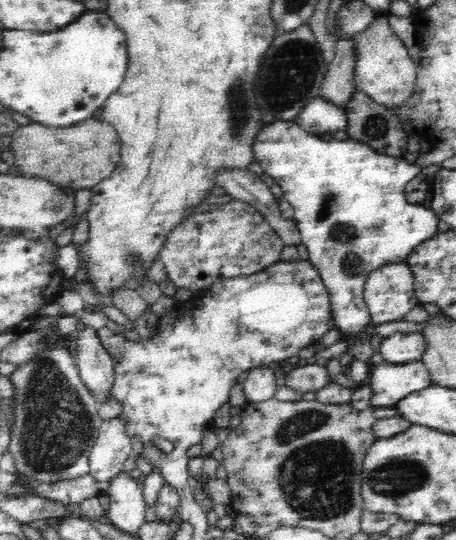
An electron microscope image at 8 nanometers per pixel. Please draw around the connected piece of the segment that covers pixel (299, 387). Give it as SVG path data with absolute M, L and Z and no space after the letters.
M305 362L296 365L295 369L288 371L282 377L282 383L286 388L302 395L308 392L317 393L330 382L326 367L320 367L316 364L309 365Z

